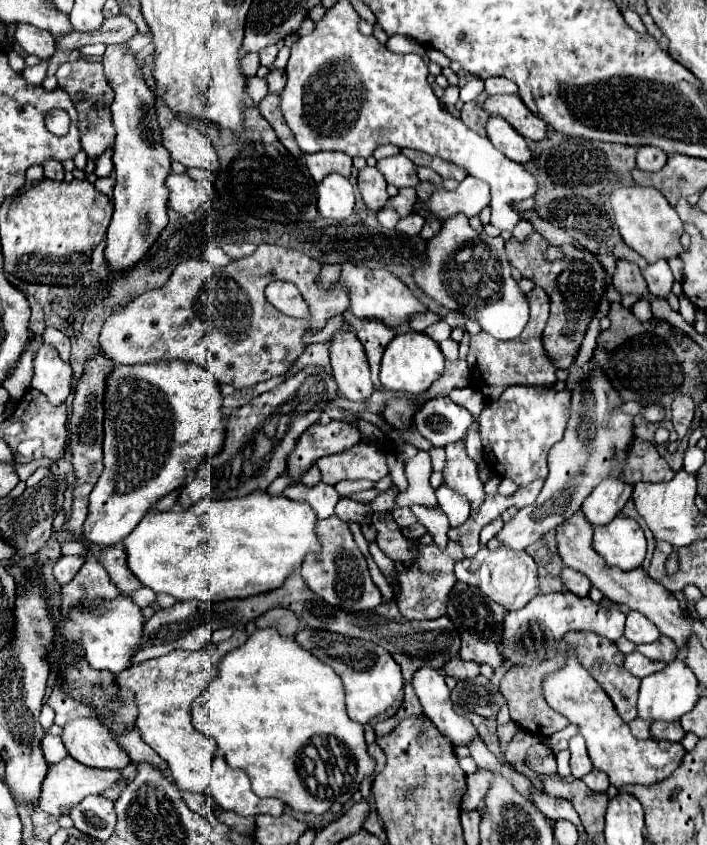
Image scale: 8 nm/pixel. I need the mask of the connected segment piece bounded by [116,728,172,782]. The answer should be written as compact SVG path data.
M132 728L132 730L128 730L126 734L116 736L116 740L118 740L118 744L122 746L122 750L132 758L132 762L144 762L144 760L146 760L146 762L150 762L152 766L158 766L158 768L164 772L164 776L172 782L172 778L170 778L164 762L154 754L152 748L148 748L148 746L142 742L138 728Z

